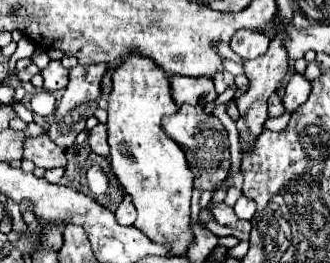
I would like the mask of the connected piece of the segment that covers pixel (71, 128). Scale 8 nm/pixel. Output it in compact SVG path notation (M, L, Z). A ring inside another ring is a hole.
M77 64L75 68L69 70L69 86L63 94L63 98L59 100L57 108L55 108L55 122L51 124L51 128L47 130L49 138L61 146L61 148L71 148L75 144L75 138L81 130L85 130L85 120L89 116L93 116L95 108L97 108L97 100L101 96L101 78L105 74L107 66L105 64L91 64L91 66L81 66Z

